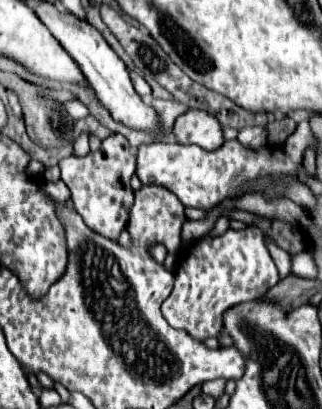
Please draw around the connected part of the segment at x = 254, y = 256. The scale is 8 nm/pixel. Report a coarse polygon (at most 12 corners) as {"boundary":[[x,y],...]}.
{"boundary":[[274,220],[226,230],[178,254],[162,304],[170,326],[218,336],[222,314],[280,280],[264,244],[306,250]]}

